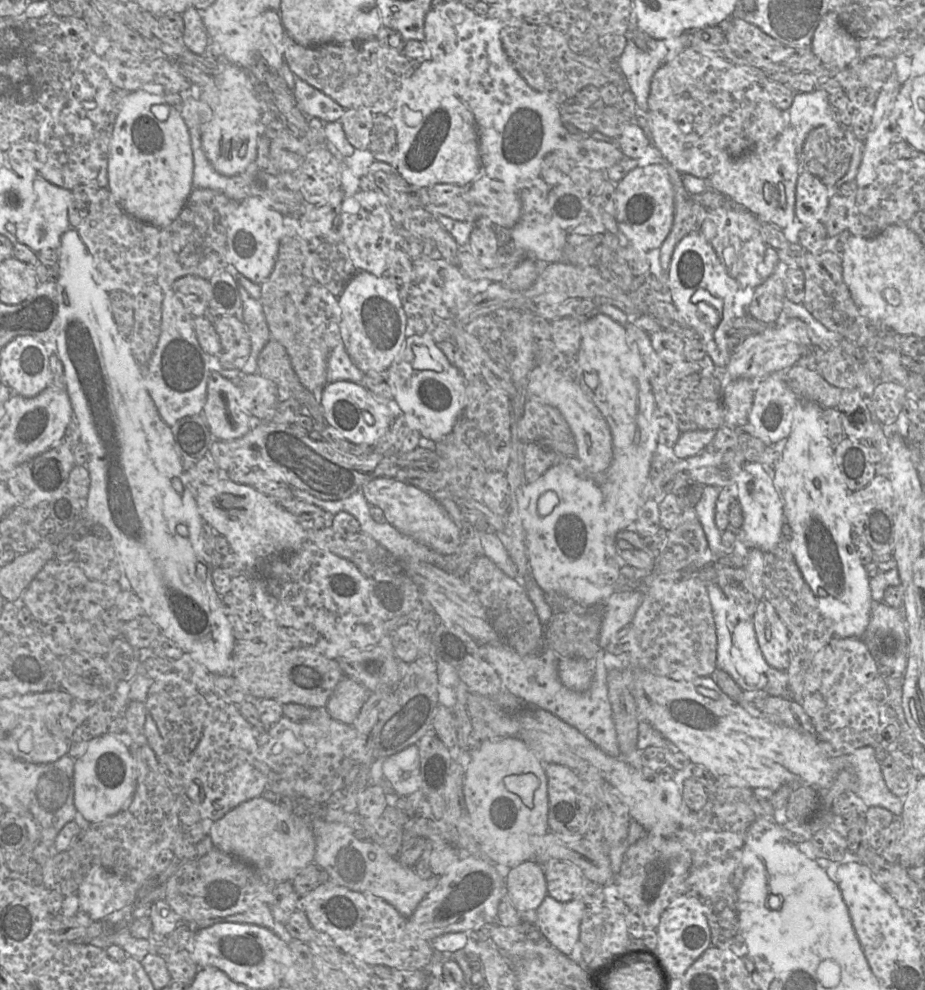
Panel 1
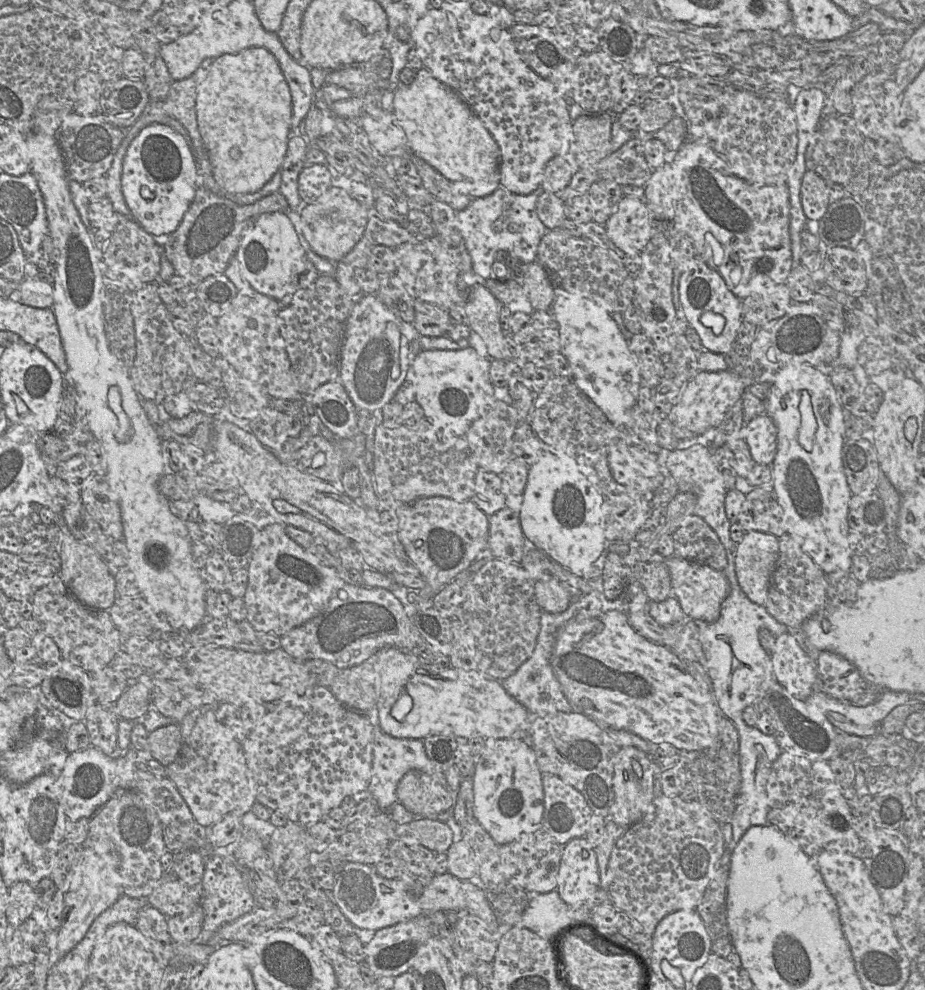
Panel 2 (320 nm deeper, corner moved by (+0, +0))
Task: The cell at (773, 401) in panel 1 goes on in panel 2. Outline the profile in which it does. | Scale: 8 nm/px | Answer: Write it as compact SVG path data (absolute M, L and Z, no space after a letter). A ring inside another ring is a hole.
M763 413L746 423L745 439L750 454L757 464L770 465L776 454L777 428L771 417Z

